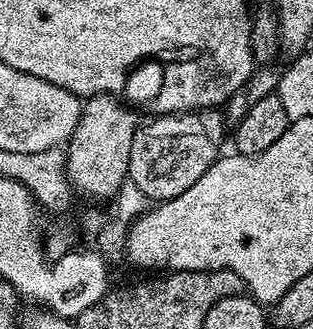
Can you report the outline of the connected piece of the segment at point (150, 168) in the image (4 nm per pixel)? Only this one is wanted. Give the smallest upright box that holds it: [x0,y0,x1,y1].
[129,110,225,201]

